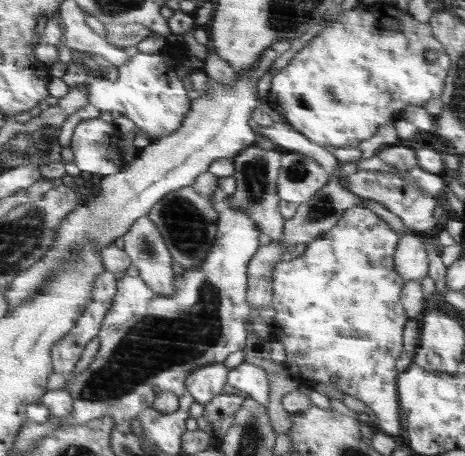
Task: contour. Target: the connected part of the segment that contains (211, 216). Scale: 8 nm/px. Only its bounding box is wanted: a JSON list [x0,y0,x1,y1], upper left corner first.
[149,186,219,270]

